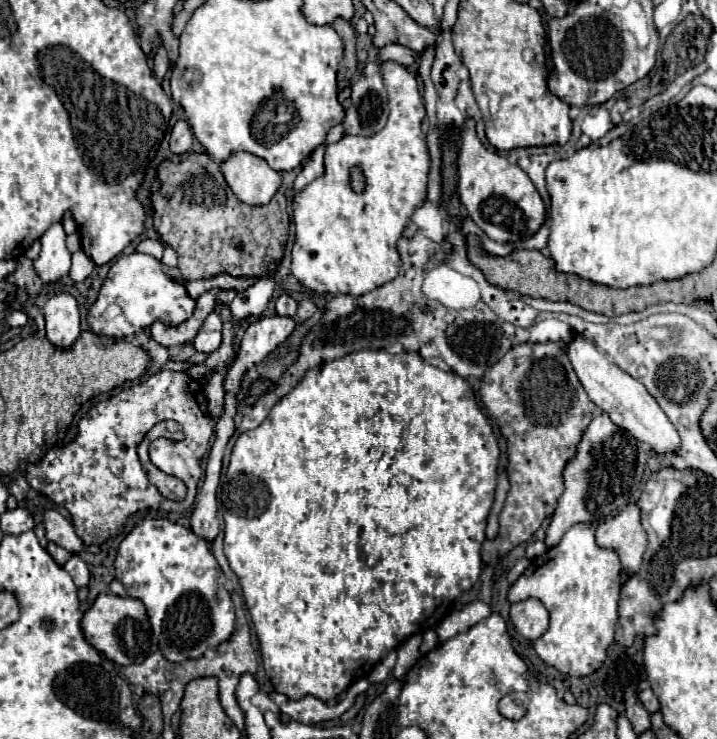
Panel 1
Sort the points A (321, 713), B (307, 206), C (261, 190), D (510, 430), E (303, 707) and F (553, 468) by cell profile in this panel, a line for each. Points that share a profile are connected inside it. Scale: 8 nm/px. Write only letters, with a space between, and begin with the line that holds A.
A E
B
C
D F

